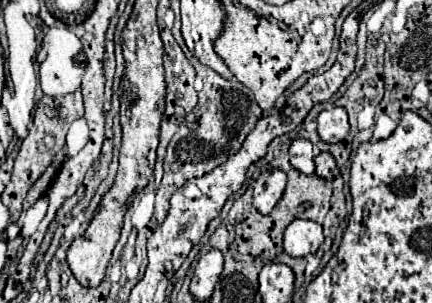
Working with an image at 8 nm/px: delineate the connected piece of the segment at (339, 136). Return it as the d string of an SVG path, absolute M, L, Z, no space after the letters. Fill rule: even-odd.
M334 106L322 110L318 116L318 134L324 142L342 142L348 134L348 114L344 108Z

